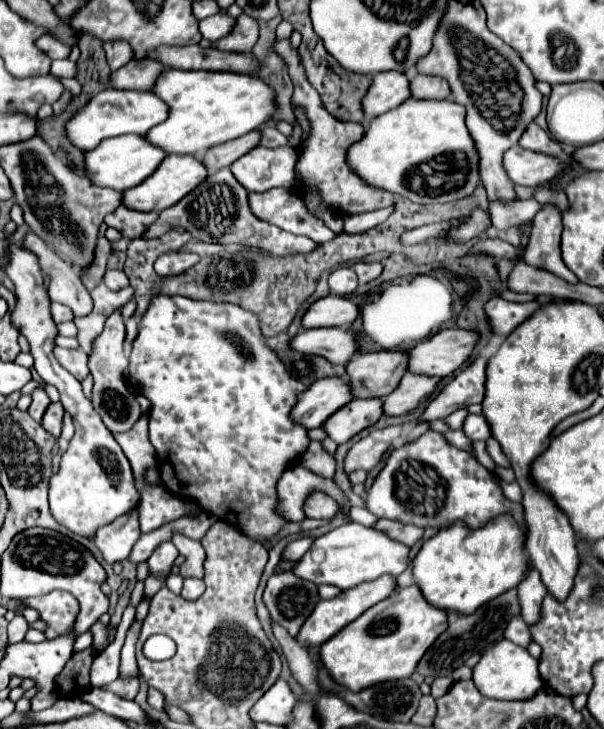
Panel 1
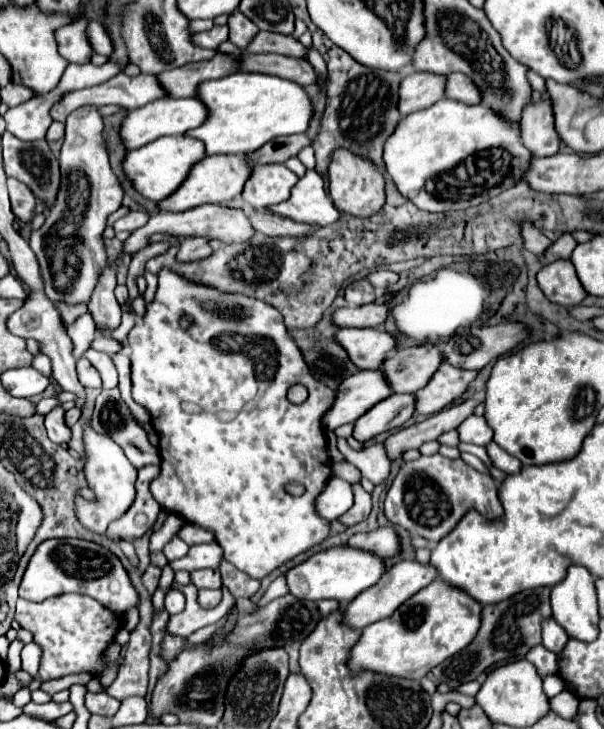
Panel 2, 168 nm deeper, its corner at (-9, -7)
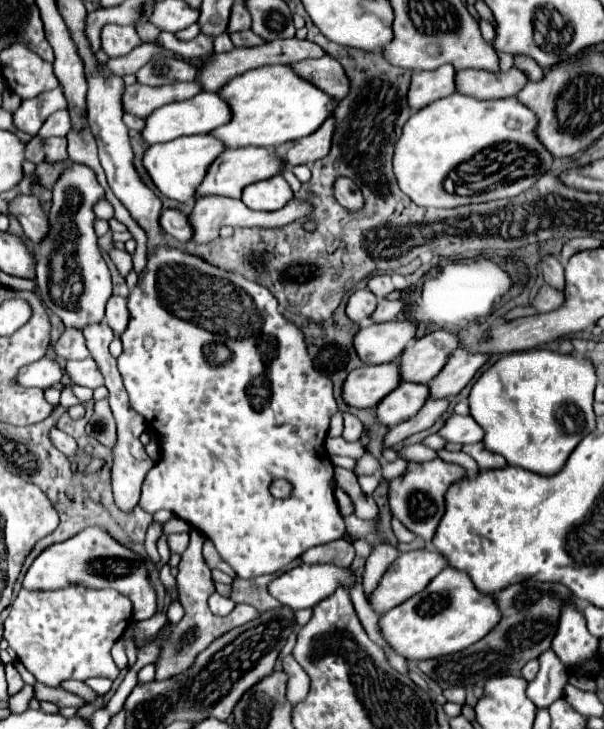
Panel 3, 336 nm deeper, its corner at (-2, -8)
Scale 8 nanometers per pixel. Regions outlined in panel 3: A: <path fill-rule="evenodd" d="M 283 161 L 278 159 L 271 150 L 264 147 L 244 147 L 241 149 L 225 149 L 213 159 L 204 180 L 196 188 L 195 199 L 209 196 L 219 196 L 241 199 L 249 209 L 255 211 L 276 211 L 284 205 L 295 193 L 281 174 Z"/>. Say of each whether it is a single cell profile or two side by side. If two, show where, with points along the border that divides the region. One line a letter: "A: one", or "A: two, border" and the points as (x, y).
A: two, border (280, 173), (277, 172), (268, 178), (263, 178), (249, 184), (241, 192), (241, 198)

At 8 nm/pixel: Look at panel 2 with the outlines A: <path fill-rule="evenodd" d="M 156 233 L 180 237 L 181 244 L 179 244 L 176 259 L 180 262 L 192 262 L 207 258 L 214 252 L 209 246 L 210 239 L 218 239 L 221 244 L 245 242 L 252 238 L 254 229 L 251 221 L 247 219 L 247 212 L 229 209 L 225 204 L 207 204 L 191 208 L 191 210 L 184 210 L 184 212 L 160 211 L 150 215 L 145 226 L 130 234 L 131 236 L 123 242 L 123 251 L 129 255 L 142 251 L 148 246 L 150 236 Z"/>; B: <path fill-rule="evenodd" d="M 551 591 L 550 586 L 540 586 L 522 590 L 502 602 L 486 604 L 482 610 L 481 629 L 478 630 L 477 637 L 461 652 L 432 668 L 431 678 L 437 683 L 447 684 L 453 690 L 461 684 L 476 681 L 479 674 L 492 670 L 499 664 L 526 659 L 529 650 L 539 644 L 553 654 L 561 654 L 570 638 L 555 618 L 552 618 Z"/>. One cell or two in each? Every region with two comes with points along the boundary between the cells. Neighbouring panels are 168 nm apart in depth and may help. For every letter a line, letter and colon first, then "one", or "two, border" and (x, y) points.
A: two, border (181, 238), (195, 234), (206, 236), (209, 239)
B: two, border (551, 617), (547, 617), (541, 623), (542, 643)

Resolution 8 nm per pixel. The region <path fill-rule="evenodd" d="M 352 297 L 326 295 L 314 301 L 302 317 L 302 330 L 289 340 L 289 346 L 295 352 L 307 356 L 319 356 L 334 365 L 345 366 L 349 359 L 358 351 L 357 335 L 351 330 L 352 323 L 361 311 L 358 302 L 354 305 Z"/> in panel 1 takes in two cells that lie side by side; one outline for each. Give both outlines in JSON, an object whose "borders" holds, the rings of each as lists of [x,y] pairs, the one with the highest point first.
{"borders":[[[[329,294],[314,301],[302,317],[302,328],[351,328],[361,309],[358,302],[354,305],[350,300],[352,297]]],[[[351,328],[302,329],[289,340],[289,346],[301,355],[319,356],[334,365],[345,366],[358,351],[357,337]]]]}

